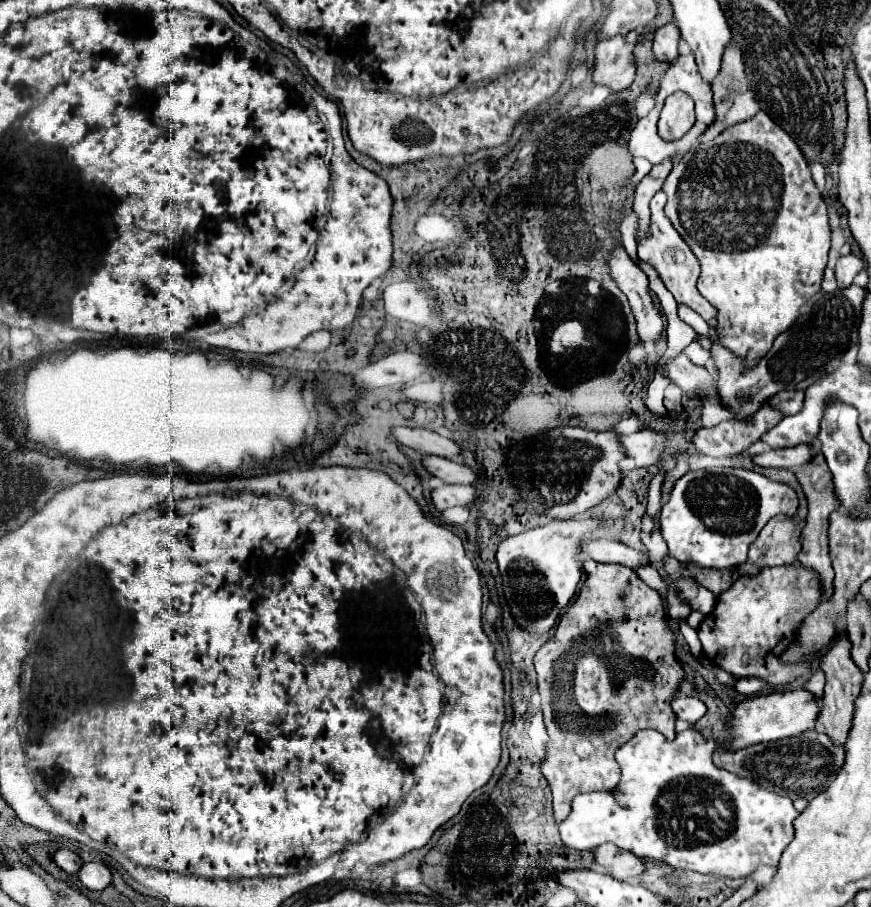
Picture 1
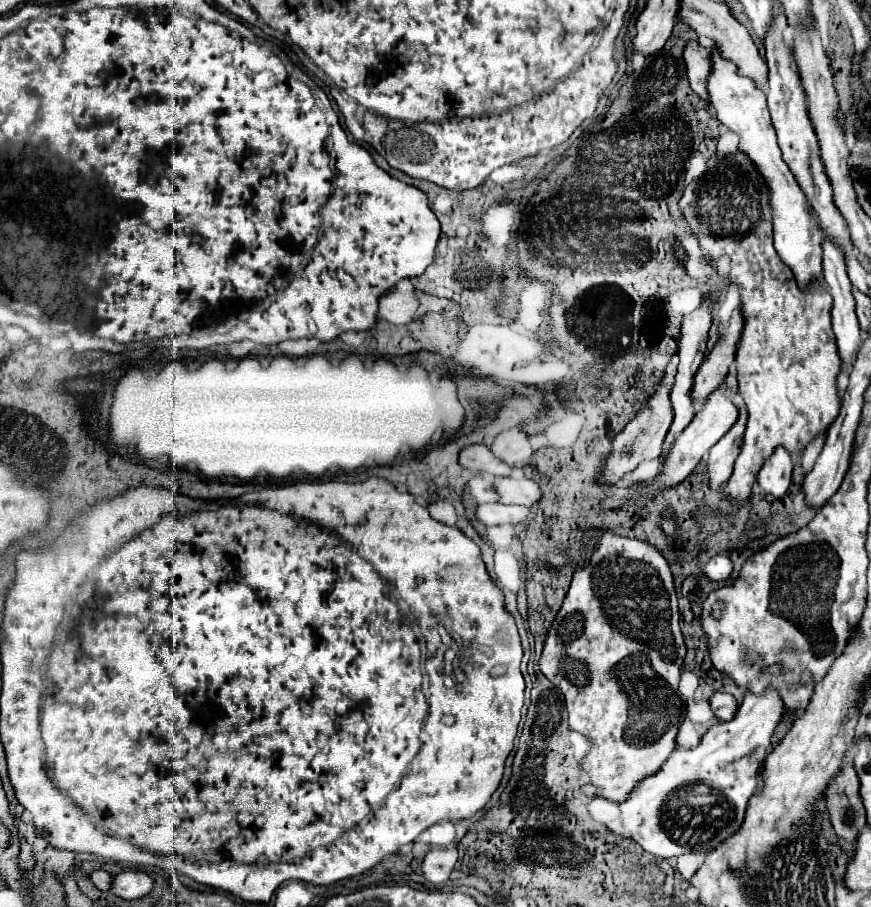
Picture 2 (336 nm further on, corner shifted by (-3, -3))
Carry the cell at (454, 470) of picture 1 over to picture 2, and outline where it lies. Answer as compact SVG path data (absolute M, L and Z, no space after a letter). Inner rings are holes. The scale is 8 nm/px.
M501 477L495 485L495 491L499 493L499 501L505 505L523 505L533 507L541 499L541 489L531 479L513 479L513 477Z

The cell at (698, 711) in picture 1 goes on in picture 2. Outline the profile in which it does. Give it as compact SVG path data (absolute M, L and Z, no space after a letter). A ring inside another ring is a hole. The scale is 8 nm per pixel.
M715 693L711 699L711 709L721 721L731 721L737 713L737 699L729 693Z

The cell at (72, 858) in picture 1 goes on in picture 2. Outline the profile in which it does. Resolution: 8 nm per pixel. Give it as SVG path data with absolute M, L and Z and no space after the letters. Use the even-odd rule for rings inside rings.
M93 871L91 873L91 881L101 891L109 891L111 889L111 875L107 871Z

